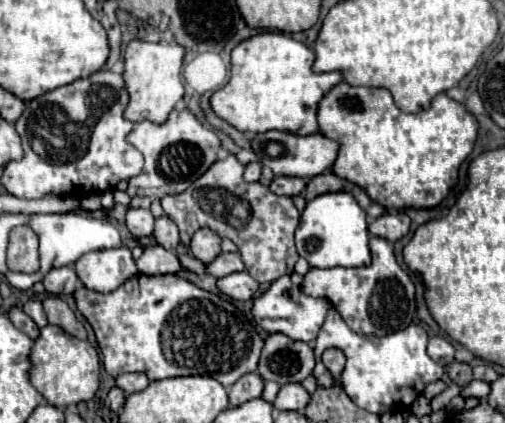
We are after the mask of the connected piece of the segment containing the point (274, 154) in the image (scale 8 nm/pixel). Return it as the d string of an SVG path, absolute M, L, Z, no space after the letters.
M265 131L251 139L251 149L255 151L259 163L269 167L273 171L273 175L293 175L293 177L311 179L333 167L339 145L319 133L301 137L301 135L293 135L287 131Z

